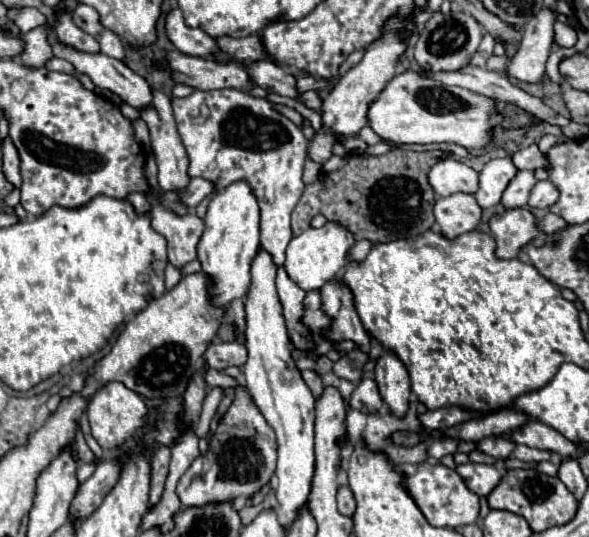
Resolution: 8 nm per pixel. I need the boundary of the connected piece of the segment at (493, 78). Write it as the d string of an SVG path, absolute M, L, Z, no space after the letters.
M464 66L462 70L456 72L438 72L438 74L430 74L420 70L420 74L424 78L434 78L442 84L448 86L462 86L466 90L490 96L494 100L504 100L510 104L516 104L518 108L526 110L530 116L550 122L550 124L558 124L560 127L567 126L571 120L560 114L556 114L554 110L550 110L540 98L534 98L530 94L526 94L524 90L512 86L504 74L500 72L490 72L484 68L474 68L474 66Z

